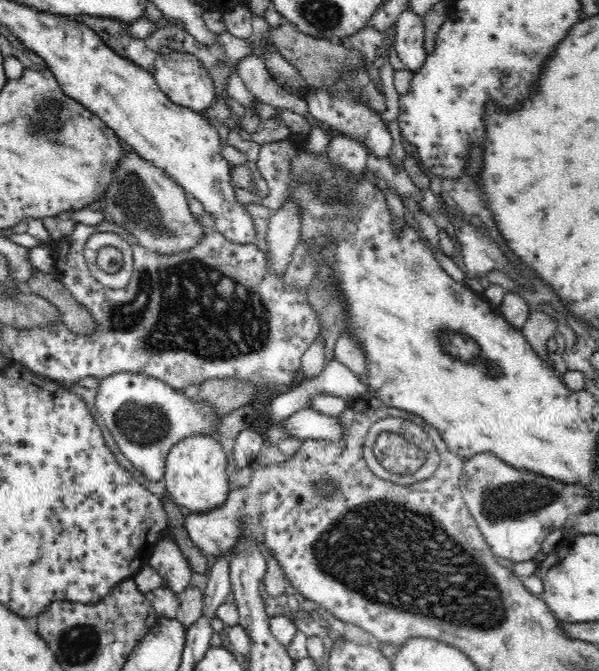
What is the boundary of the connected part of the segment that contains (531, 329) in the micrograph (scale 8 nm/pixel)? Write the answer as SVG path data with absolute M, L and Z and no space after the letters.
M540 310L529 313L529 317L520 329L524 338L545 364L551 364L547 342L555 335L554 330L556 330L556 320Z

